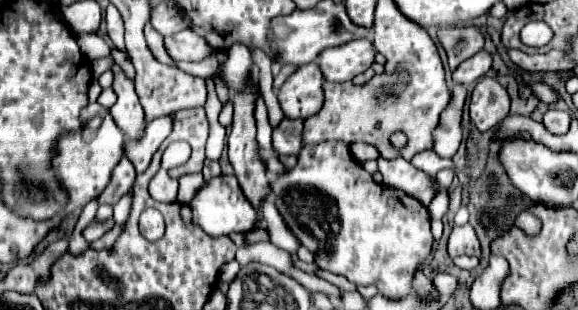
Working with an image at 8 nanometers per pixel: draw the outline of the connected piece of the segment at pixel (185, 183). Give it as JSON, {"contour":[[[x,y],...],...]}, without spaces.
{"contour":[[[202,172],[184,175],[179,178],[177,200],[181,204],[188,204],[204,183]]]}

